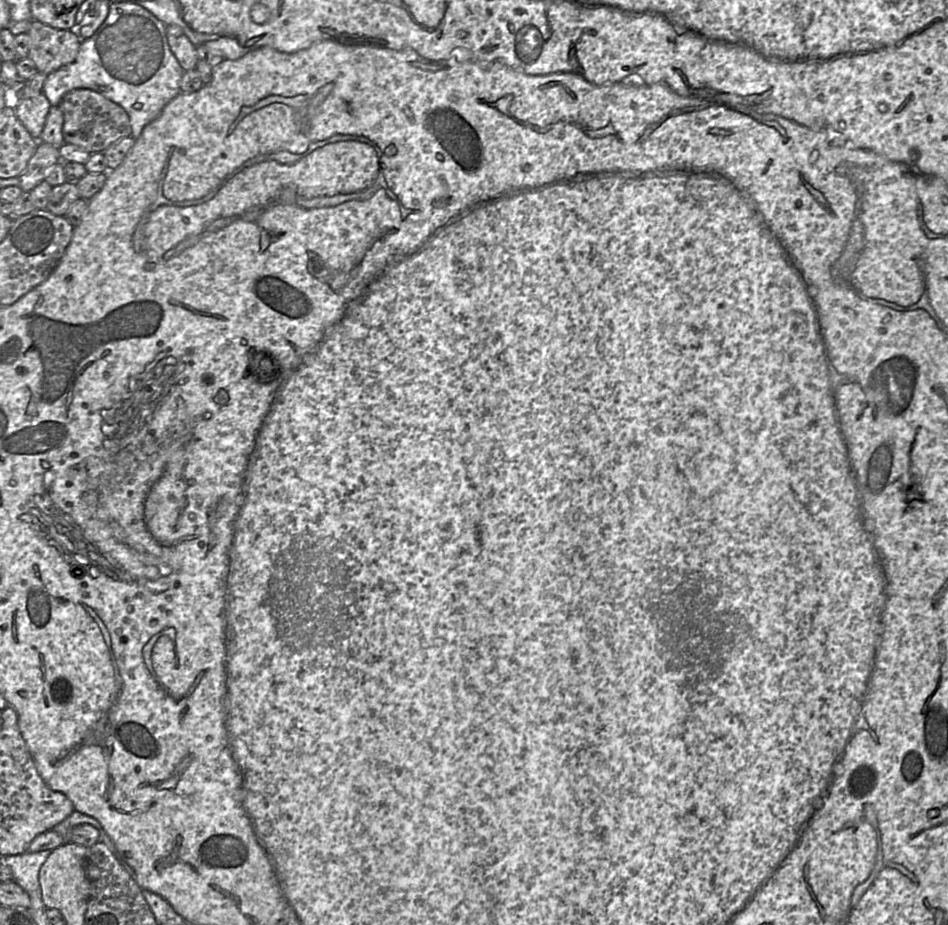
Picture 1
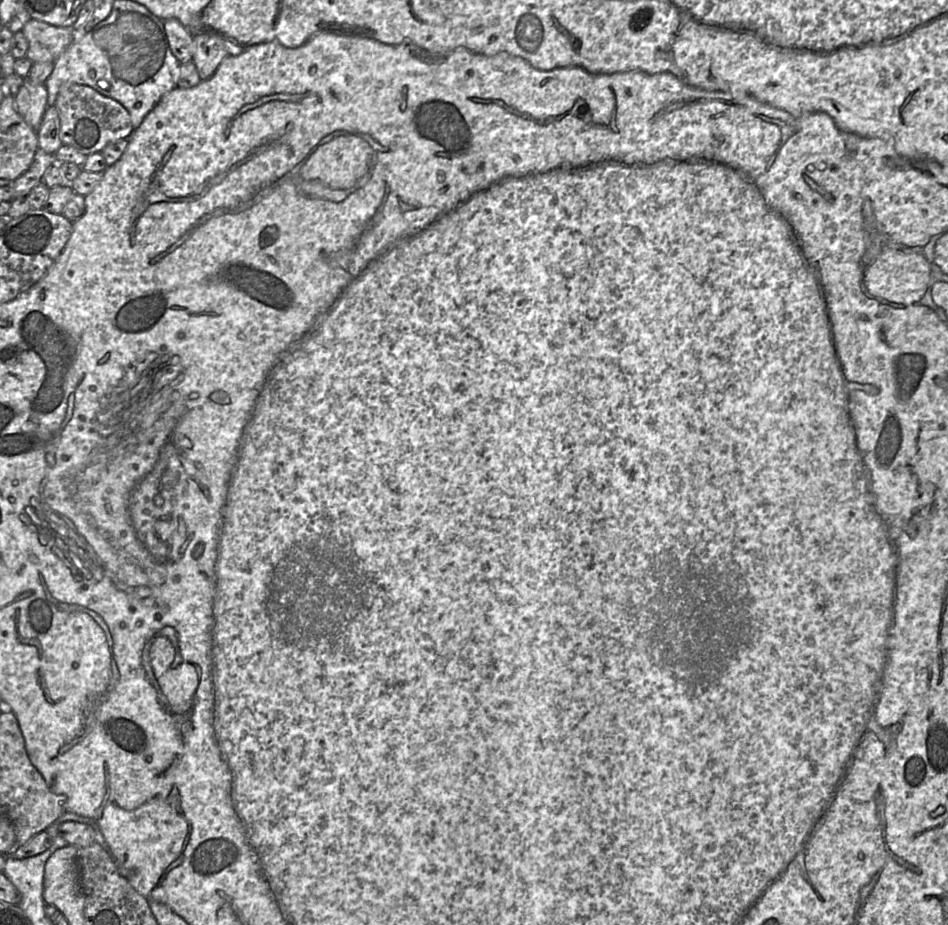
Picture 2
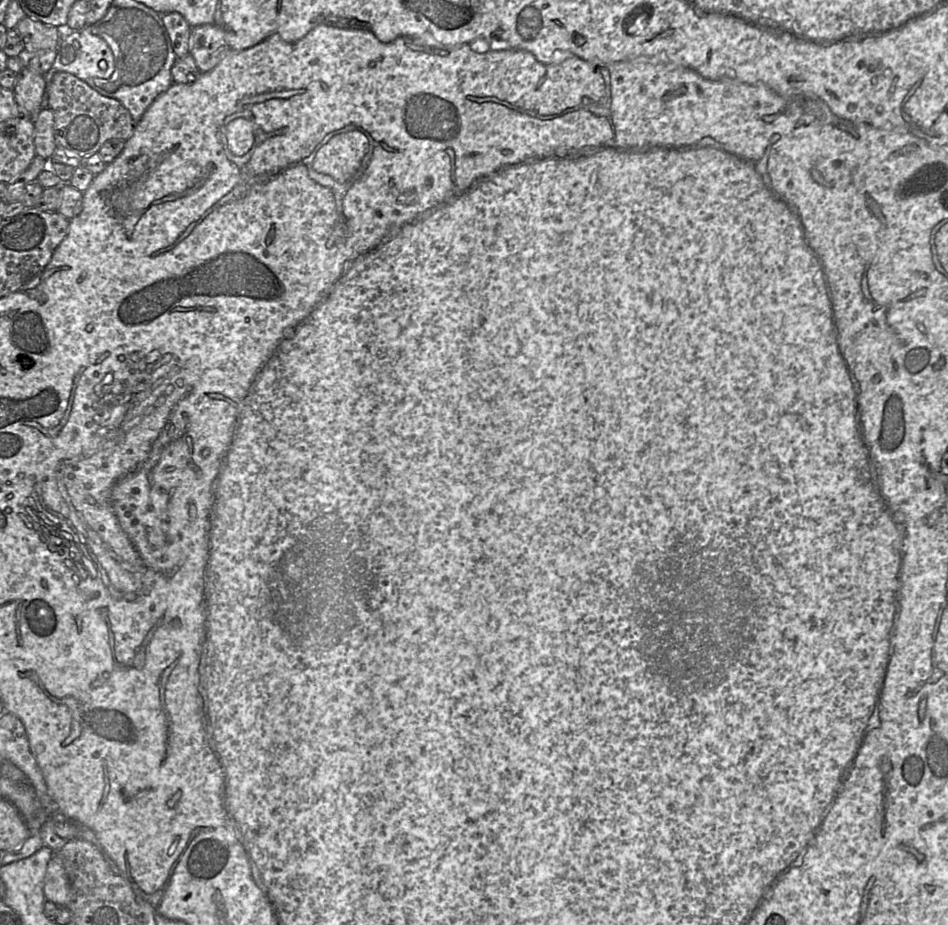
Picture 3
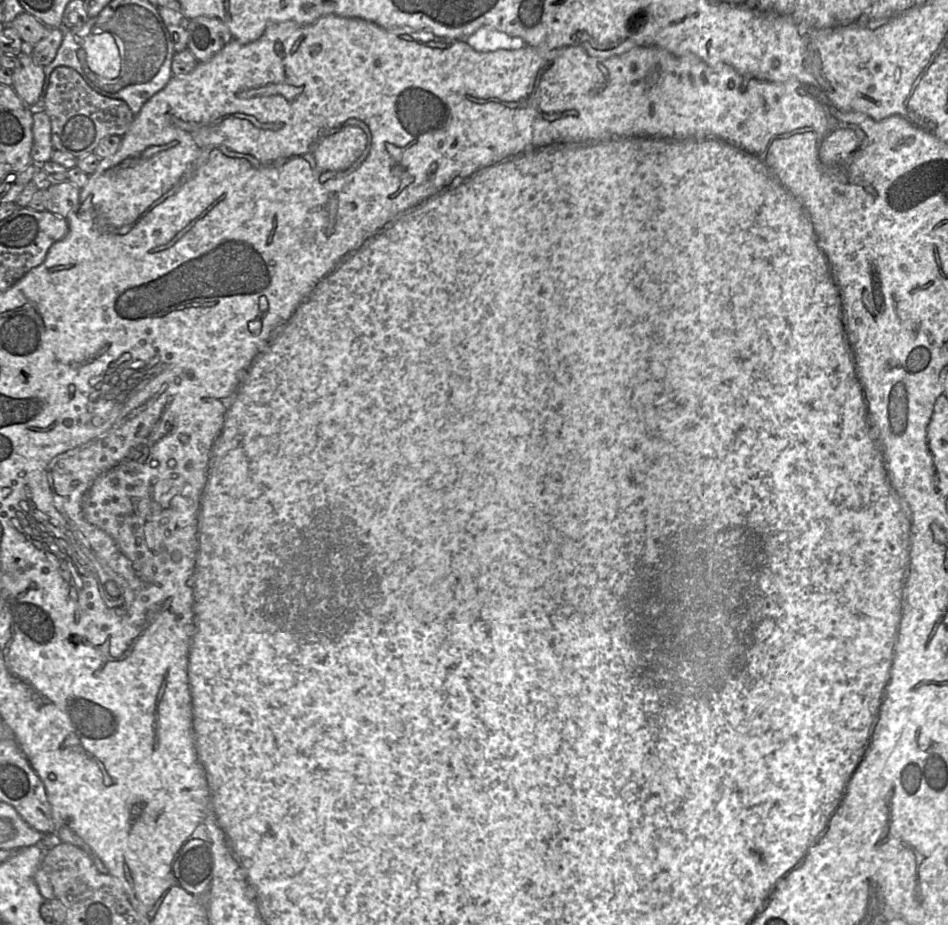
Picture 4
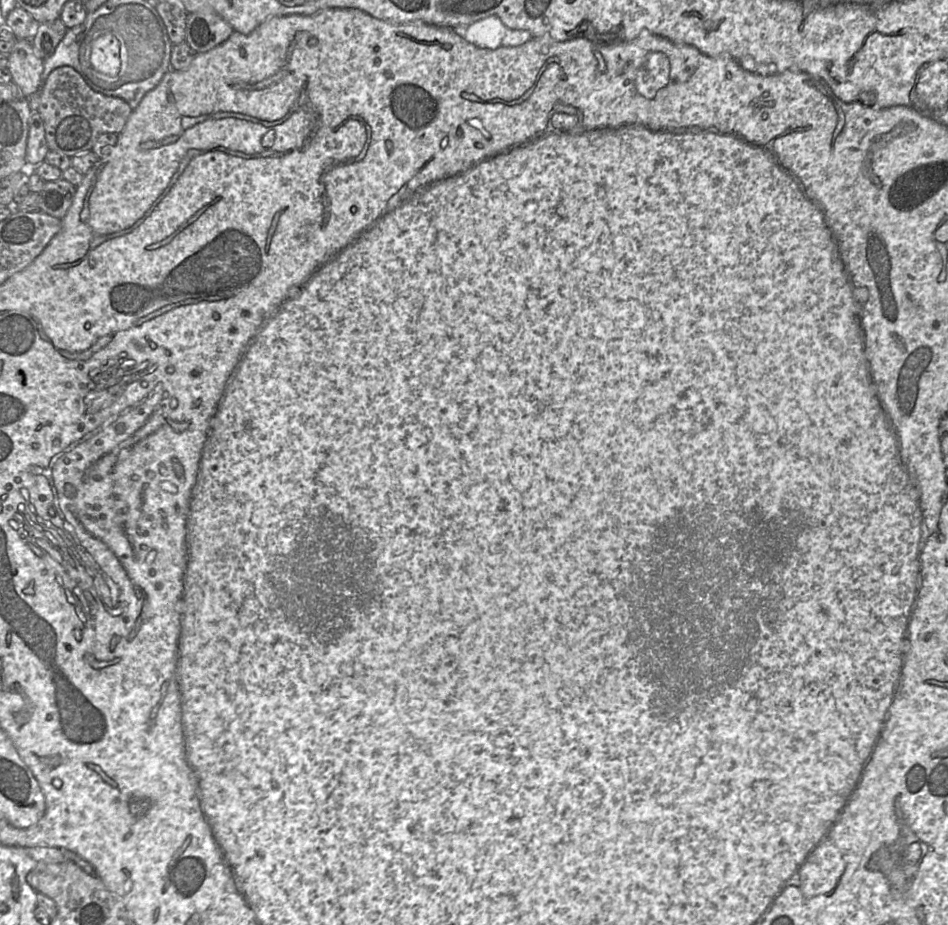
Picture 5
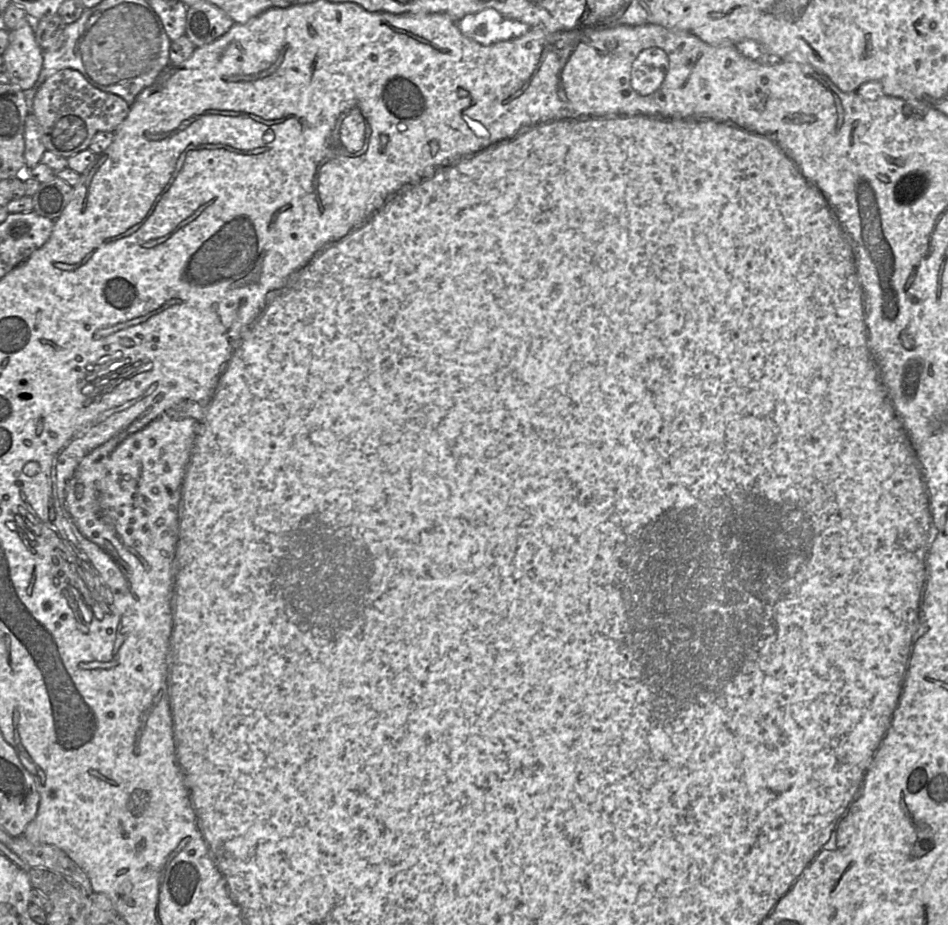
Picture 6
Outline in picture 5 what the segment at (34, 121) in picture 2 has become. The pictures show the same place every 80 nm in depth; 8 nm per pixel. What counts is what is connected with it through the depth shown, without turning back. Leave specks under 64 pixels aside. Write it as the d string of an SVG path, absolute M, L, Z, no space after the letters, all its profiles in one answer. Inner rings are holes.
M18 39L8 55L8 70L14 83L25 97L37 91L44 60L34 53L30 39Z

